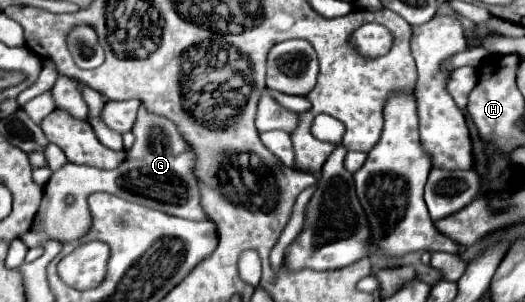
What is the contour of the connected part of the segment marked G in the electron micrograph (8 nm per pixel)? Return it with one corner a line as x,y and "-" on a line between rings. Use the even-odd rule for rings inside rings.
141,105
137,111
133,133
137,141
131,147
131,151
127,151
125,163
119,165
117,169
101,171
95,167
85,167
85,165
79,167
79,165
67,163
51,175
49,183
45,185
43,201
33,219
33,225
25,235
21,235
25,245
39,247
41,243
51,239
59,243
81,239
91,229
91,211
87,207
87,197
97,191
105,191
125,201
159,209
175,217
195,219
195,221
209,219
209,215
201,207
199,183
195,177
195,151
181,137
173,121
161,115
155,115
147,111
145,105
-
69,197
73,197
71,203
67,203

